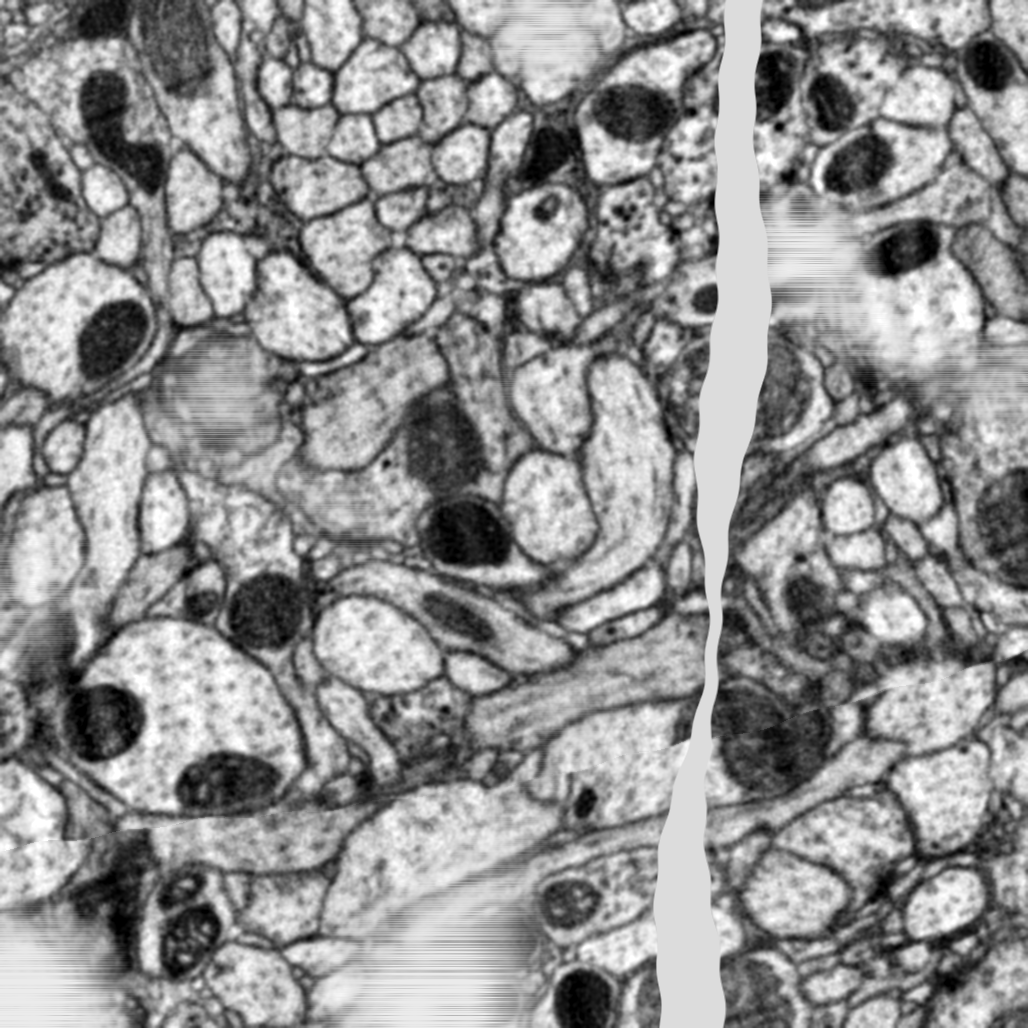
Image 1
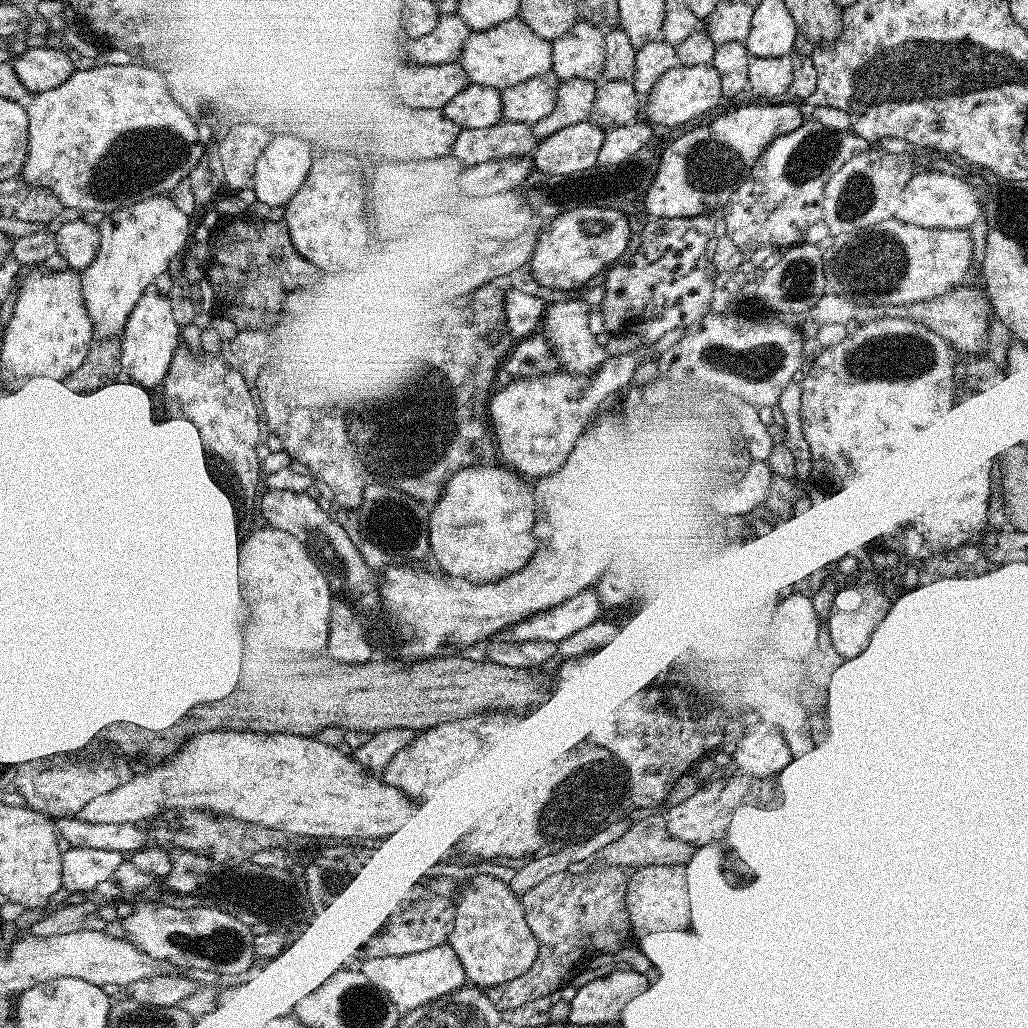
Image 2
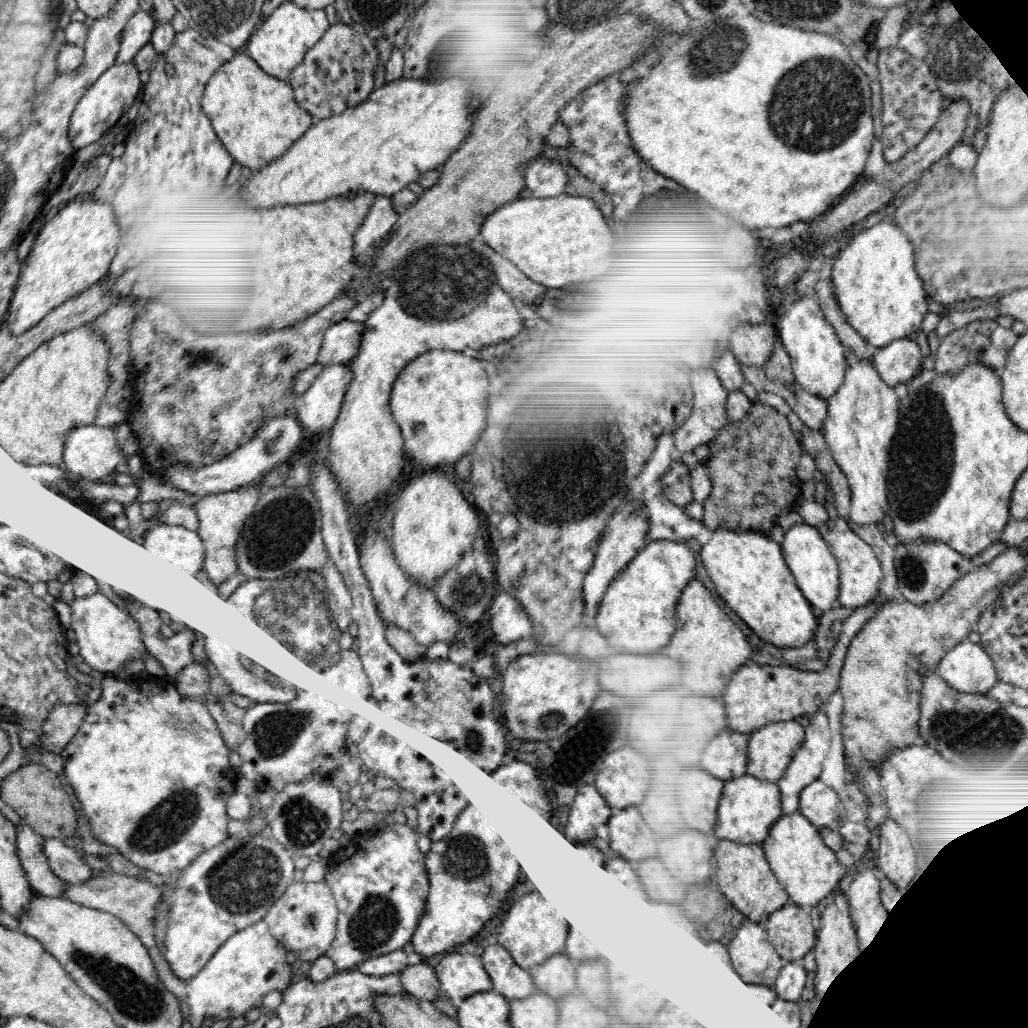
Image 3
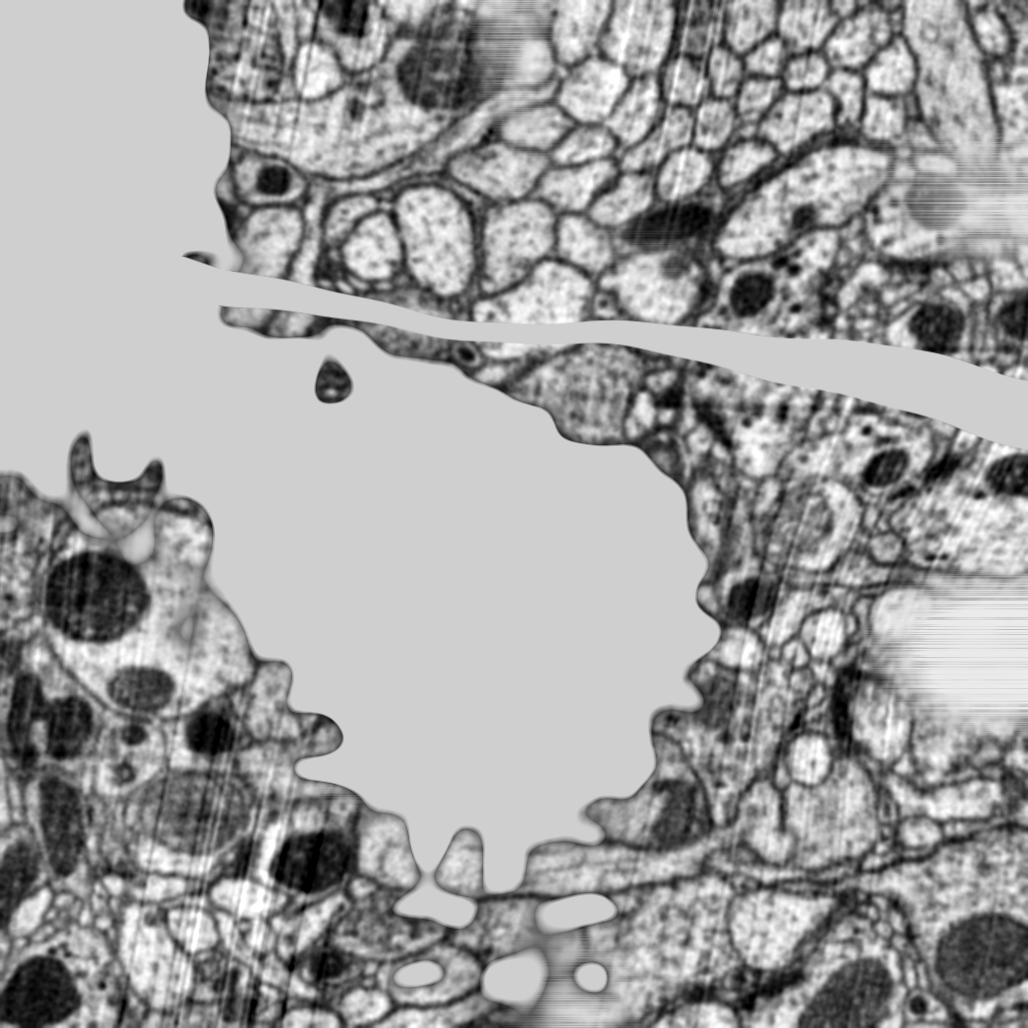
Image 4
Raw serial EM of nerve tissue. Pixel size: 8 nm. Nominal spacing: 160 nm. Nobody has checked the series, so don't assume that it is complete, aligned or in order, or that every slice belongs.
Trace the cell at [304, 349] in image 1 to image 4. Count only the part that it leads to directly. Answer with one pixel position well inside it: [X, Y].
[433, 220]

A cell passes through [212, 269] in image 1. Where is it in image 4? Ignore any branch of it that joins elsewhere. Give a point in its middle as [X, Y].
[375, 253]

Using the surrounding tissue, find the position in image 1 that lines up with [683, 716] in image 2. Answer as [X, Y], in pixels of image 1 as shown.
[775, 611]

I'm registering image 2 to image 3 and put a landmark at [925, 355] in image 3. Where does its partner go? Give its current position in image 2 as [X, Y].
[55, 238]

